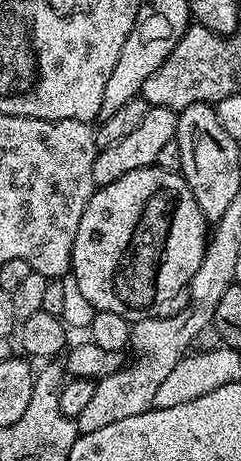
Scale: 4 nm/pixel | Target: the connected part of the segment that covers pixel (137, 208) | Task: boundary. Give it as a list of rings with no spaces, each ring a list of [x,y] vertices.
[[[157,166],[146,167],[145,169],[133,169],[133,173],[125,173],[125,177],[121,177],[109,185],[98,188],[93,193],[89,205],[85,205],[85,213],[81,213],[81,225],[77,225],[77,237],[73,241],[70,274],[77,277],[77,286],[80,287],[81,294],[85,297],[85,301],[89,301],[89,305],[95,307],[96,311],[121,313],[121,317],[132,321],[157,319],[170,308],[167,306],[179,294],[182,296],[188,290],[188,284],[193,275],[197,273],[198,266],[201,265],[203,255],[206,253],[208,238],[209,220],[201,213],[201,209],[191,192],[191,186],[184,181],[179,171],[162,171]]]

